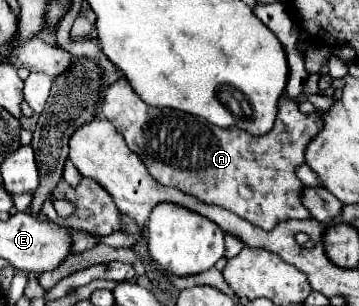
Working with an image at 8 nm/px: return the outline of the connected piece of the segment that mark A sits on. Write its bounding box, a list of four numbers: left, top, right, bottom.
[103,78,321,230]

